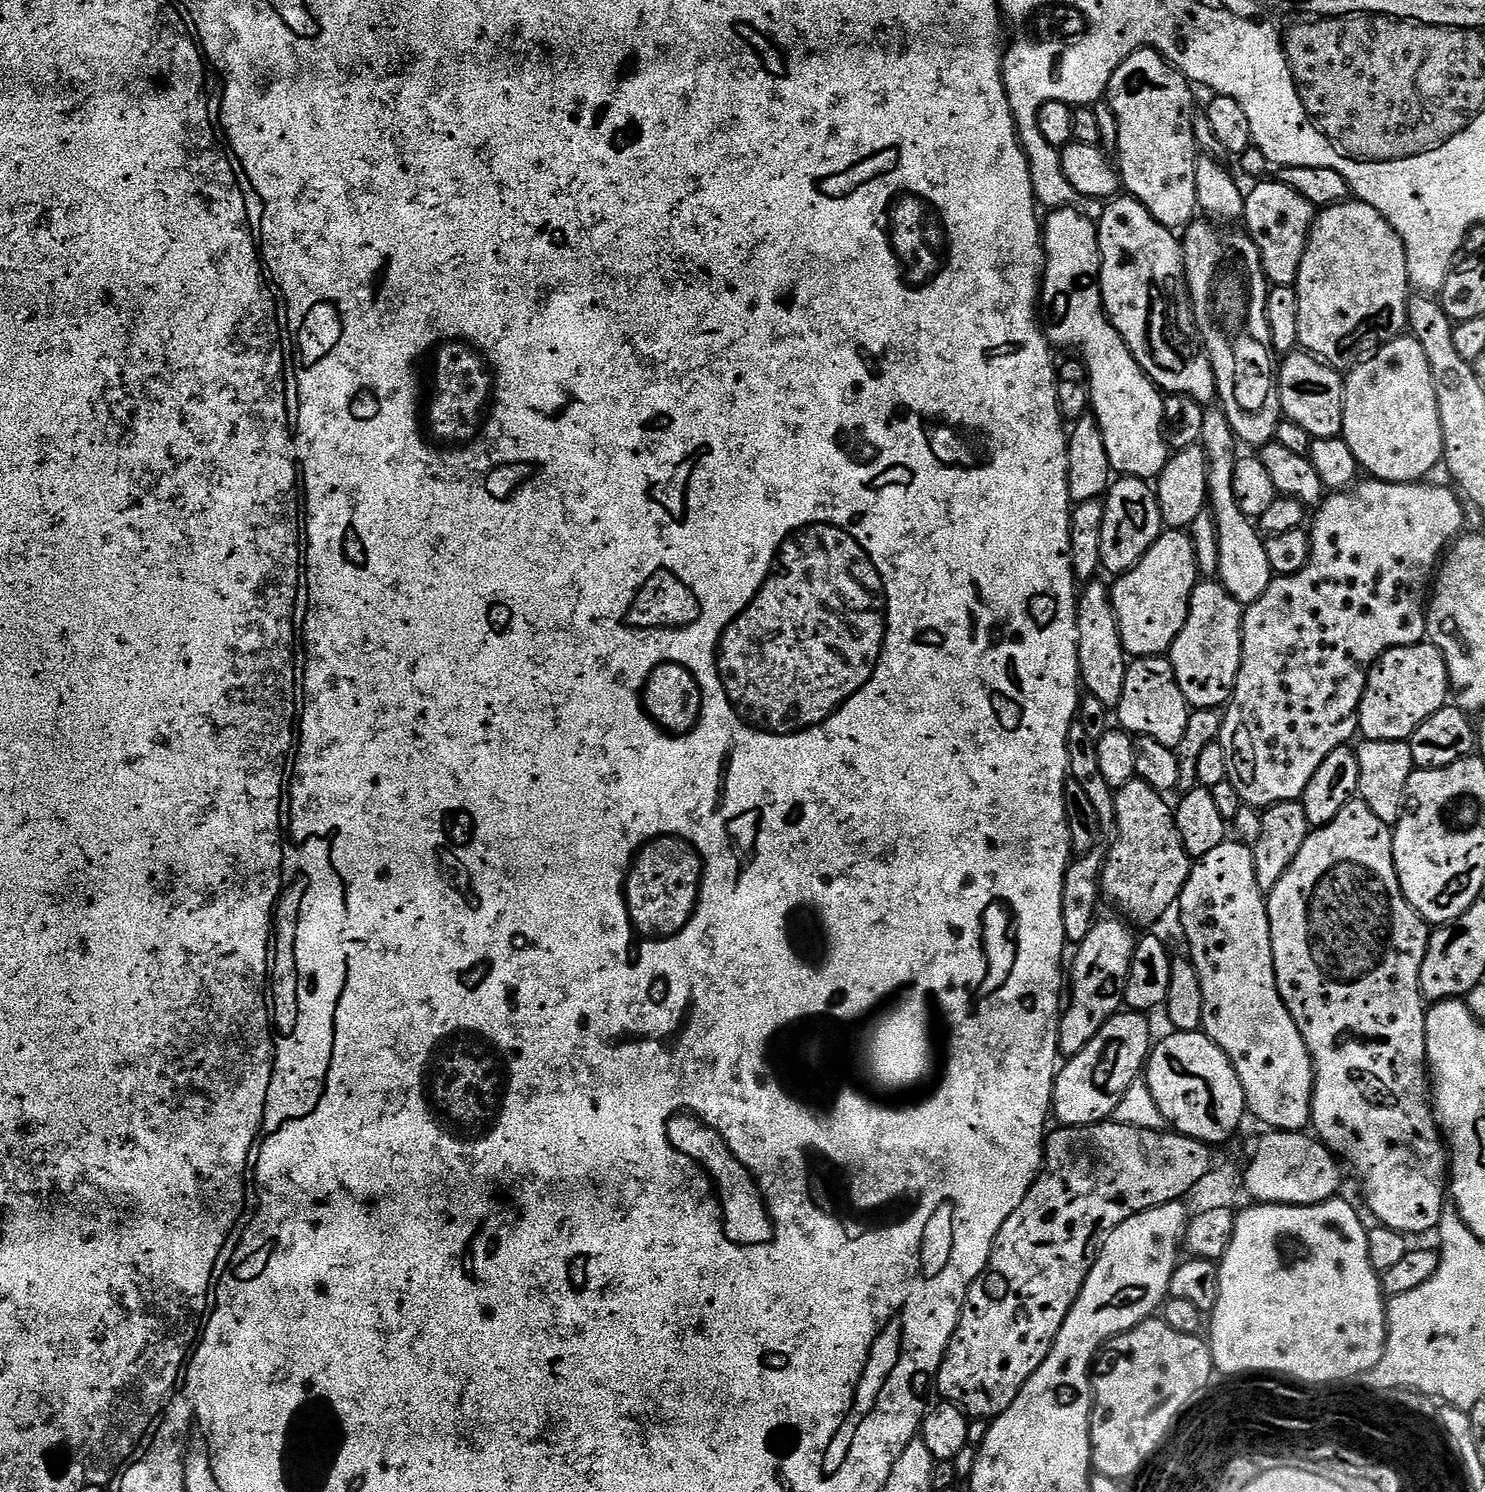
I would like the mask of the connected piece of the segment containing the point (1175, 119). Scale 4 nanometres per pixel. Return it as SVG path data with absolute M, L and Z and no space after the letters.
M1140 48L1134 54L1130 54L1130 58L1126 58L1126 62L1122 62L1118 66L1118 70L1114 70L1114 74L1108 83L1106 93L1106 101L1109 106L1111 106L1117 118L1117 144L1114 152L1118 157L1118 171L1120 173L1123 191L1127 193L1131 199L1136 200L1142 206L1146 206L1146 210L1150 210L1150 214L1162 226L1173 230L1187 229L1188 225L1197 219L1198 216L1198 205L1196 202L1196 161L1198 159L1198 145L1194 132L1194 120L1198 113L1198 107L1196 107L1195 98L1192 97L1192 91L1194 91L1193 85L1179 68L1169 64L1156 49Z

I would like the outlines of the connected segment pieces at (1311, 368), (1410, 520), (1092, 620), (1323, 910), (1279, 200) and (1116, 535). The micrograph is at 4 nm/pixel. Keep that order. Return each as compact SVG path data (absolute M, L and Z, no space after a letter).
M1293 350L1278 364L1280 406L1283 415L1302 426L1308 435L1319 440L1339 437L1344 430L1345 377L1318 356L1303 350Z
M1364 478L1343 491L1333 491L1325 495L1315 509L1316 517L1310 520L1312 553L1302 570L1289 576L1276 576L1270 582L1266 594L1244 608L1244 633L1242 634L1242 662L1238 670L1232 698L1226 705L1224 725L1220 731L1218 743L1226 750L1228 781L1238 790L1241 801L1249 808L1266 809L1271 804L1300 800L1304 795L1314 770L1326 762L1326 758L1335 748L1343 748L1348 739L1358 732L1360 722L1360 699L1364 693L1364 683L1368 681L1368 671L1382 653L1391 648L1401 648L1407 644L1419 644L1428 635L1428 606L1430 589L1438 572L1438 565L1446 549L1465 531L1464 508L1460 505L1461 497L1451 492L1444 484L1417 482L1386 482L1375 478Z
M1097 578L1083 585L1076 602L1078 618L1078 662L1080 663L1080 682L1087 695L1098 698L1109 710L1119 709L1122 702L1122 686L1126 686L1126 670L1130 657L1124 651L1120 637L1120 627L1116 611L1112 605L1109 585Z
M1354 798L1333 818L1330 823L1309 831L1302 850L1298 850L1298 858L1282 874L1282 882L1267 893L1268 917L1270 918L1270 938L1272 939L1272 957L1274 958L1274 974L1278 994L1290 1010L1302 1038L1306 1042L1308 1052L1312 1056L1312 1115L1311 1127L1316 1127L1315 1135L1337 1157L1349 1160L1352 1164L1364 1168L1368 1175L1368 1189L1364 1196L1368 1199L1368 1208L1377 1217L1379 1223L1405 1234L1412 1232L1428 1232L1439 1229L1440 1218L1446 1207L1446 1185L1450 1180L1450 1156L1446 1151L1445 1141L1437 1125L1436 1117L1430 1103L1430 1076L1426 1071L1428 1055L1426 1054L1426 1001L1420 989L1422 962L1426 958L1430 925L1420 913L1412 908L1411 902L1404 896L1400 879L1394 866L1392 853L1393 829L1366 802Z
M1268 178L1263 182L1256 182L1252 193L1247 193L1244 202L1243 223L1252 241L1258 246L1264 273L1268 275L1269 281L1276 286L1295 285L1296 275L1300 269L1300 263L1304 257L1304 251L1308 245L1308 236L1312 232L1312 221L1314 219L1314 206L1302 194L1295 192L1288 184L1280 183L1279 179Z
M1121 475L1113 479L1104 501L1102 518L1102 562L1101 569L1106 573L1123 574L1140 563L1140 559L1154 546L1164 528L1164 519L1160 513L1160 503L1155 487L1147 480L1136 476Z

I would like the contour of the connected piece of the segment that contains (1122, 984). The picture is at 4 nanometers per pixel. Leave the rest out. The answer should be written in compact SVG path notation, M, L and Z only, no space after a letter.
M1097 919L1090 934L1086 934L1084 941L1075 949L1076 961L1070 964L1072 997L1069 1000L1067 997L1060 1017L1061 1057L1071 1058L1079 1054L1090 1038L1094 1038L1094 1034L1106 1026L1109 1018L1125 1007L1126 982L1130 978L1138 936L1127 928L1129 925L1123 919L1120 920Z

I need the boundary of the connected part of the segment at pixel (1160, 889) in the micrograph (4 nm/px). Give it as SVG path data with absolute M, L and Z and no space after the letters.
M1137 778L1115 789L1114 795L1116 841L1104 857L1100 891L1103 899L1121 908L1129 921L1152 924L1167 914L1171 904L1173 907L1179 901L1192 873L1194 860L1178 834L1173 805L1168 805L1164 801L1167 799L1155 788Z

